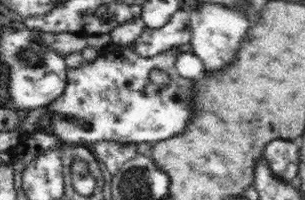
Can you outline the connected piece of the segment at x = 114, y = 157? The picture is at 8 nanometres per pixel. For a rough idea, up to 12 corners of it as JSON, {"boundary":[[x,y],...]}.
{"boundary":[[102,141],[91,151],[113,175],[136,155],[151,158],[151,143]]}

